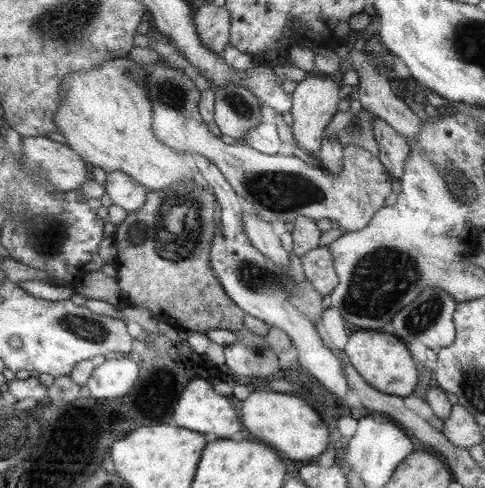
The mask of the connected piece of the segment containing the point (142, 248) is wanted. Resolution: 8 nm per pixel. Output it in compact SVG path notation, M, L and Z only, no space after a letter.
M177 181L175 184L167 186L165 189L158 191L146 191L146 202L141 209L136 210L135 212L130 212L127 214L127 217L124 221L117 226L115 232L115 242L118 246L119 259L114 260L115 268L118 272L118 281L123 292L123 301L126 304L143 306L151 313L151 316L156 321L162 321L169 323L174 331L177 333L186 332L201 332L204 333L206 330L211 329L223 329L235 332L241 330L244 324L244 312L238 307L235 306L234 302L231 302L229 296L225 295L223 287L219 284L217 278L214 277L213 270L210 270L210 244L213 240L213 234L216 229L216 225L213 219L213 206L215 206L214 194L205 181Z

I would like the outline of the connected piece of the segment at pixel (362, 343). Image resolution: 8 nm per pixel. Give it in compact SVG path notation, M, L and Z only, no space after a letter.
M361 329L348 336L344 353L362 378L367 378L367 382L371 382L371 386L375 386L375 390L383 390L383 394L403 398L410 395L417 384L416 364L413 364L407 348L397 340L394 334L387 336L387 333L365 332L365 329Z

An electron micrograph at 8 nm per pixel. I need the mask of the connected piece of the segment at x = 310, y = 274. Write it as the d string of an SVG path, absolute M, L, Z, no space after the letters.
M317 246L315 250L307 251L298 259L302 263L306 281L310 282L319 295L327 299L338 284L338 275L334 270L333 254L330 253L329 246Z

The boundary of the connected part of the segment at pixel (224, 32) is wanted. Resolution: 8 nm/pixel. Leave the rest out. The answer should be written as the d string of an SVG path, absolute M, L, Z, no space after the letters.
M206 3L195 12L194 30L207 50L221 55L229 44L230 12L224 6Z

